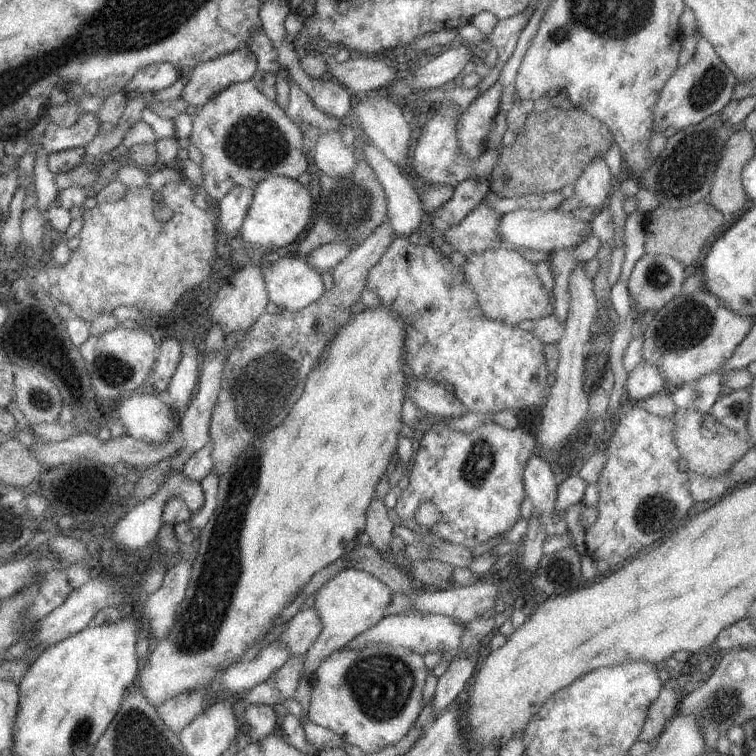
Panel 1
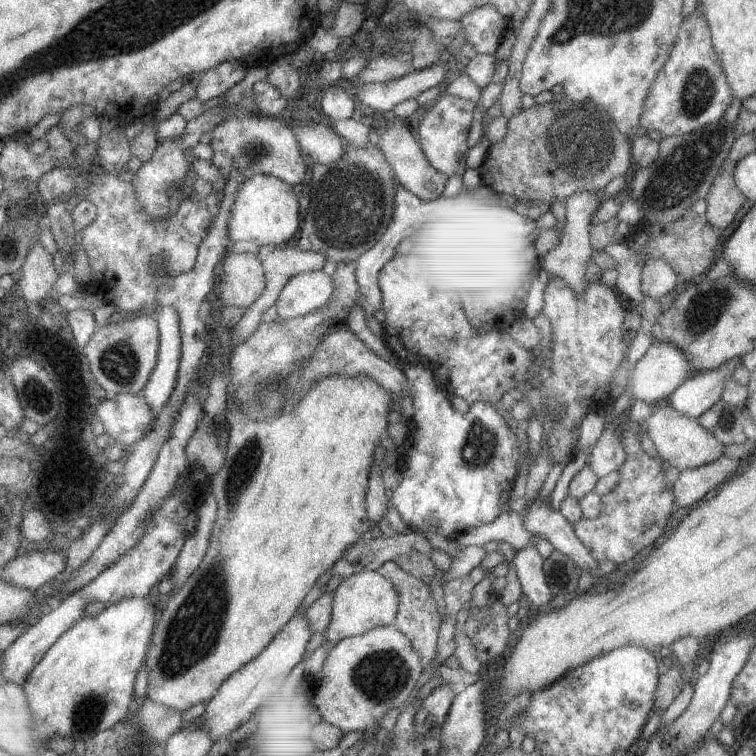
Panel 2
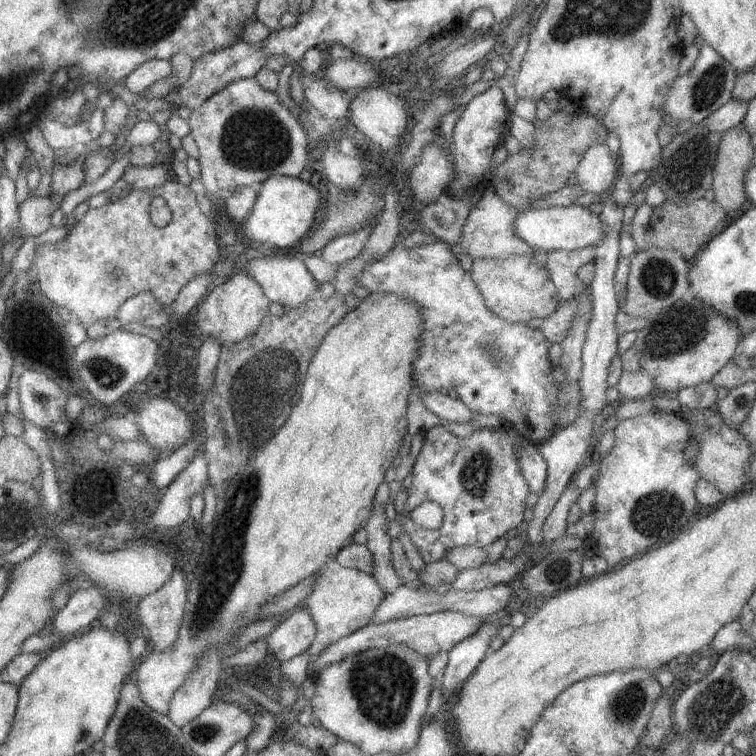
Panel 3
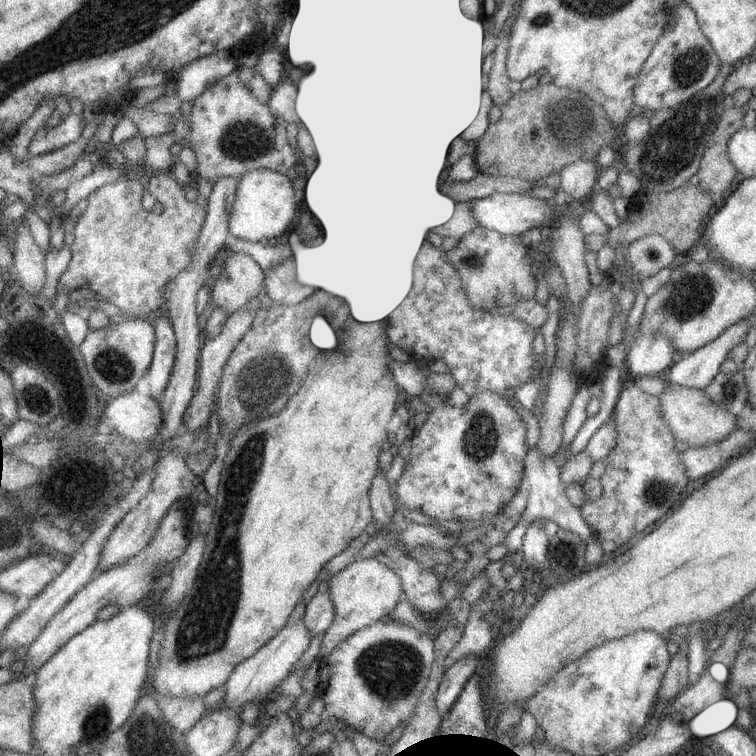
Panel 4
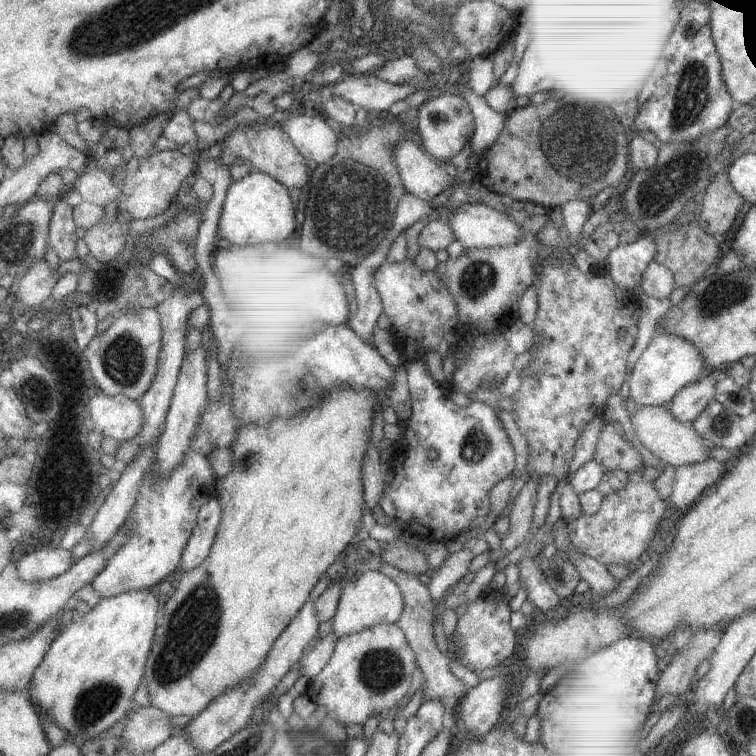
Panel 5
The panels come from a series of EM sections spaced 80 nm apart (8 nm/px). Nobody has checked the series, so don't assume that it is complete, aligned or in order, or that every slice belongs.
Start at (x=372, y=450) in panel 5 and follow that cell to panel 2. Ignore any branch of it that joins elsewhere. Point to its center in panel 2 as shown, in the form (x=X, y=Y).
(x=376, y=500)

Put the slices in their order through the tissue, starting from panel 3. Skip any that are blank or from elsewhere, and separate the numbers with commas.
3, 1, 4, 2, 5

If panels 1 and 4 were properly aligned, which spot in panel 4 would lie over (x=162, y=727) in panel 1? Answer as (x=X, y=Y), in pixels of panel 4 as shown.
(x=174, y=724)

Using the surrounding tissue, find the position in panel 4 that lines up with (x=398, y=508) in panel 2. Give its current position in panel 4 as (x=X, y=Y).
(x=401, y=496)

